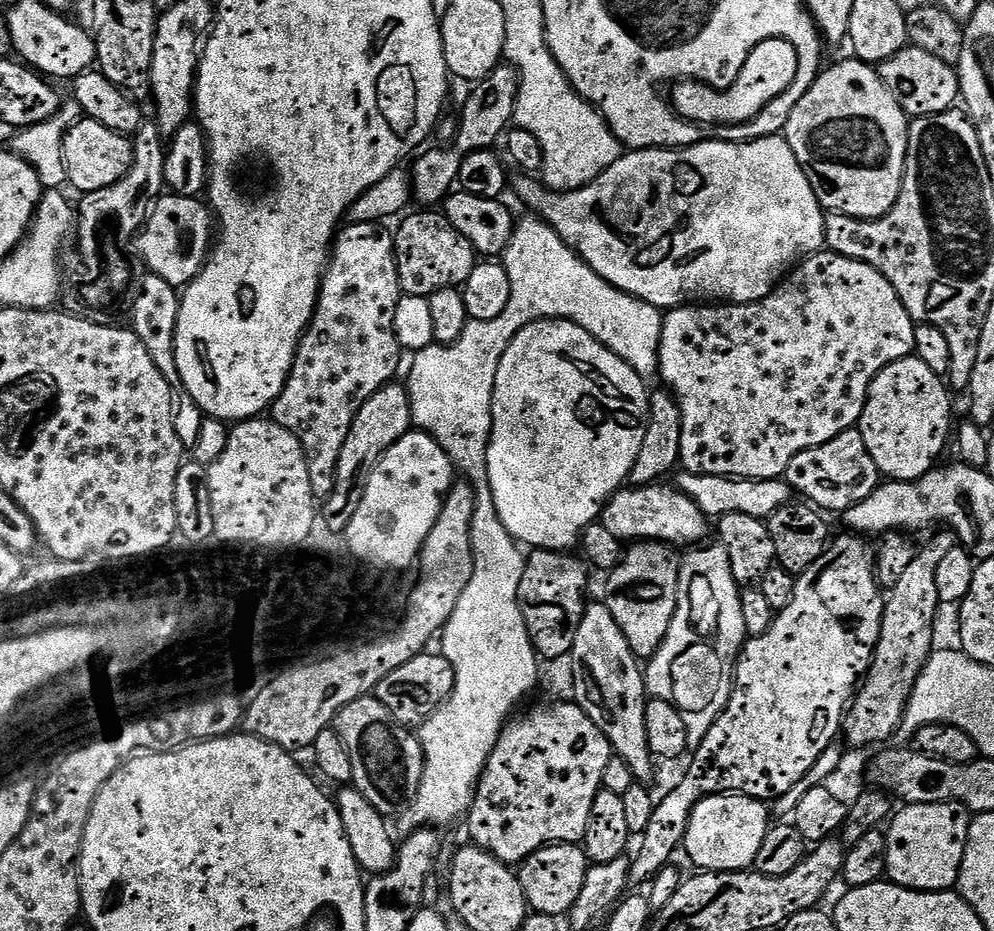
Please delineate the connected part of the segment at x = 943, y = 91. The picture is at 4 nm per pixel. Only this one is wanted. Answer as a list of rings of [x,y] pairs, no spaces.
[[[909,46],[894,58],[883,60],[878,66],[882,82],[894,94],[894,98],[902,106],[909,117],[933,116],[939,112],[949,111],[952,104],[961,99],[960,77],[953,65],[934,58],[934,54],[926,54],[926,50]]]

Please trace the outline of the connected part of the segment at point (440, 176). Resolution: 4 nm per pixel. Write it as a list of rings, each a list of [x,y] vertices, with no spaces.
[[[511,66],[495,68],[485,80],[479,81],[476,88],[468,96],[464,109],[460,112],[460,133],[456,136],[456,148],[436,148],[415,157],[416,162],[410,167],[410,179],[412,181],[412,192],[415,201],[423,207],[430,208],[443,203],[453,191],[455,184],[459,181],[460,164],[469,152],[482,152],[493,147],[496,139],[503,137],[509,131],[516,114],[516,99],[520,89],[520,74]]]

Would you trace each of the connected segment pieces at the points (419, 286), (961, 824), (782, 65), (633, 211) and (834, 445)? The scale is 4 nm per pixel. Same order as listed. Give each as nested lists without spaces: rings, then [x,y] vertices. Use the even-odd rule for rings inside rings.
[[[418,210],[413,216],[405,215],[399,221],[400,229],[395,229],[396,241],[396,265],[398,266],[398,278],[400,279],[400,291],[406,296],[432,296],[438,290],[447,288],[460,288],[470,278],[478,263],[478,254],[454,226],[450,226],[448,217],[440,210]]]
[[[957,800],[941,804],[910,804],[901,809],[901,812],[899,809],[891,817],[886,828],[887,879],[916,892],[946,892],[955,889],[960,878],[962,858],[966,854],[973,813]]]
[[[764,40],[748,56],[742,74],[728,88],[712,88],[701,80],[681,80],[671,89],[670,103],[676,115],[692,126],[727,126],[744,124],[752,120],[778,94],[782,94],[794,82],[798,74],[796,46],[788,40]],[[676,88],[676,89],[675,89]]]
[[[783,135],[764,136],[761,140],[750,140],[742,144],[731,144],[725,140],[705,138],[688,148],[641,148],[628,150],[621,155],[614,166],[607,168],[598,178],[589,184],[575,188],[573,192],[557,192],[539,179],[528,174],[517,175],[516,196],[529,208],[529,213],[547,221],[555,229],[572,251],[587,262],[608,284],[613,284],[631,296],[637,296],[647,304],[653,304],[661,310],[671,310],[693,302],[723,302],[725,304],[749,304],[764,300],[781,280],[787,277],[793,267],[810,256],[816,255],[825,247],[824,217],[825,209],[821,208],[810,182],[806,178],[803,166],[798,162],[794,150],[790,150]]]
[[[849,430],[830,438],[830,442],[822,446],[802,450],[802,454],[790,458],[790,466],[786,466],[783,479],[787,480],[793,493],[800,495],[801,492],[804,495],[801,497],[817,509],[843,514],[858,502],[870,498],[882,477],[874,458],[870,458],[870,450],[866,450],[860,431]]]

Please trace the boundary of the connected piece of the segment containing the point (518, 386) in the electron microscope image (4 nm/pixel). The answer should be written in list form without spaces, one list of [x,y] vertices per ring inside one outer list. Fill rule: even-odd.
[[[533,320],[509,342],[508,348],[498,362],[494,378],[492,437],[488,443],[488,485],[502,526],[506,526],[508,533],[521,545],[529,544],[529,549],[545,552],[568,552],[579,545],[585,530],[601,519],[608,499],[625,487],[630,470],[638,458],[642,438],[646,438],[650,388],[644,384],[647,384],[645,377],[637,374],[626,362],[622,362],[622,358],[618,358],[618,354],[614,354],[605,344],[598,342],[598,338],[594,338],[586,330],[582,330],[582,326],[569,320]]]

